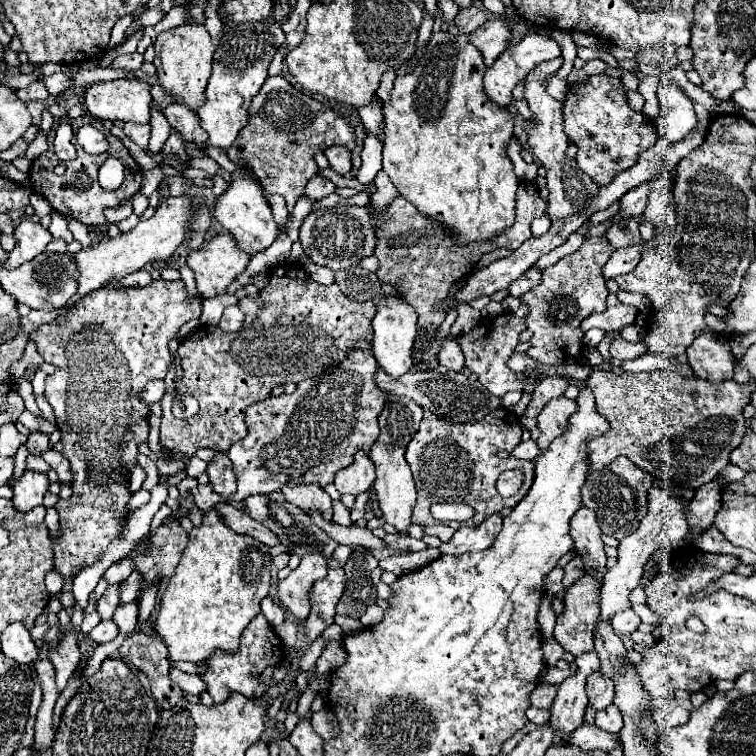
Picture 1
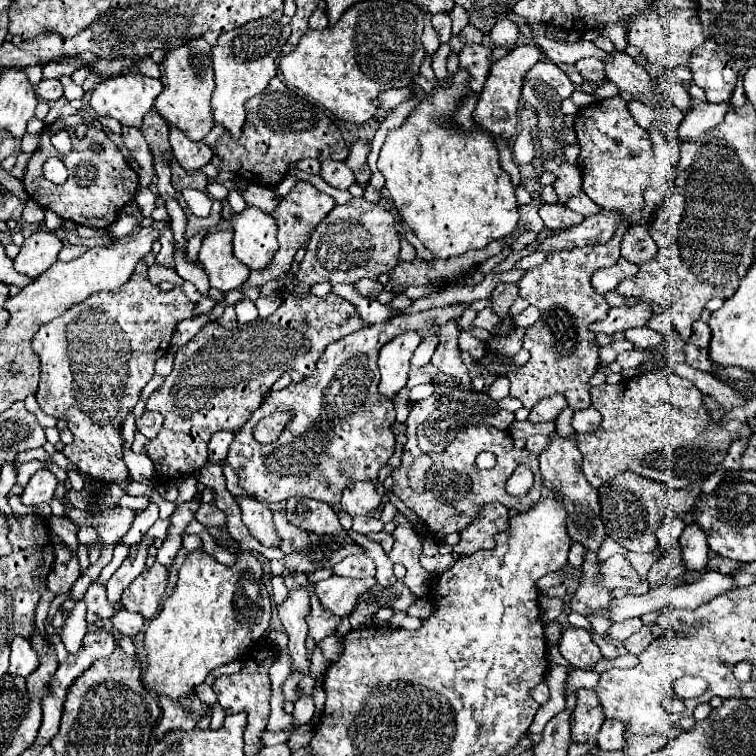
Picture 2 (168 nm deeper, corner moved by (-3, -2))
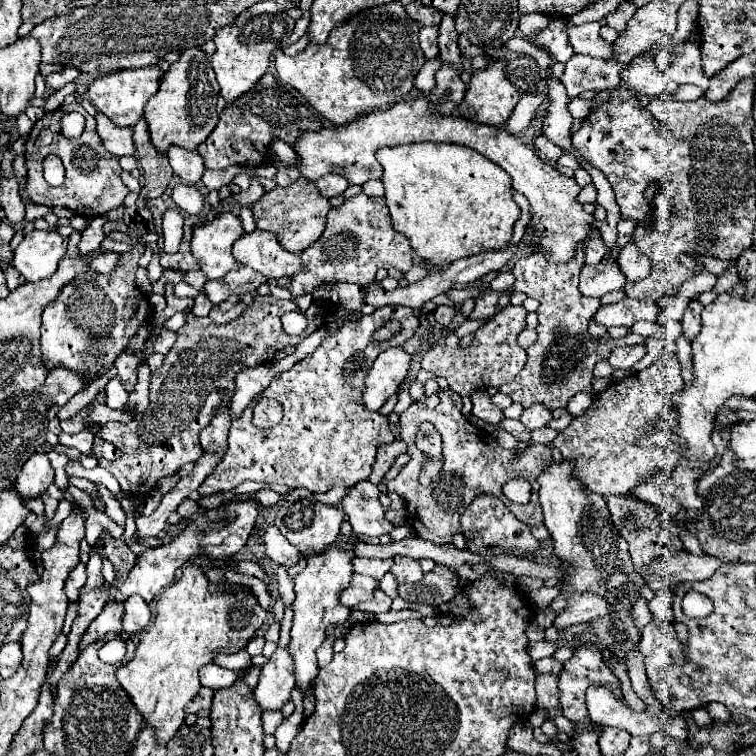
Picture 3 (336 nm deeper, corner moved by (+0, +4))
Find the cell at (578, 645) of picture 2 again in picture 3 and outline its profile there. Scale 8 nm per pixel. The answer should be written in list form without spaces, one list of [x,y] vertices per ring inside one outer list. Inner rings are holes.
[[[582,645],[576,649],[574,657],[570,661],[566,661],[562,673],[560,673],[560,709],[562,709],[562,715],[572,723],[572,729],[574,733],[576,731],[588,731],[588,729],[596,729],[596,731],[602,731],[602,725],[598,723],[592,723],[588,719],[588,709],[586,709],[586,689],[592,685],[592,683],[606,683],[606,687],[610,687],[614,693],[618,693],[622,697],[622,689],[620,689],[620,681],[618,677],[610,671],[610,667],[604,663],[602,659],[602,653],[594,647],[594,645]]]

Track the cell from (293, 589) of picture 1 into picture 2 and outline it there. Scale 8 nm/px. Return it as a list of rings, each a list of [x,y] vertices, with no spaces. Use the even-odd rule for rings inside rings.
[[[311,581],[305,585],[299,585],[297,589],[289,589],[289,595],[283,603],[277,605],[279,619],[289,635],[289,645],[287,651],[293,659],[293,671],[309,671],[309,661],[307,661],[307,649],[305,649],[305,639],[307,639],[307,621],[305,615],[309,615],[309,587],[313,587]]]

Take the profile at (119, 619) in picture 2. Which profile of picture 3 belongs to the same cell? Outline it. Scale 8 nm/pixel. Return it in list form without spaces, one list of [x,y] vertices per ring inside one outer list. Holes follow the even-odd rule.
[[[130,595],[124,601],[124,609],[126,609],[126,613],[124,613],[124,633],[134,635],[134,633],[144,631],[148,627],[152,613],[150,613],[148,603],[142,597]]]

